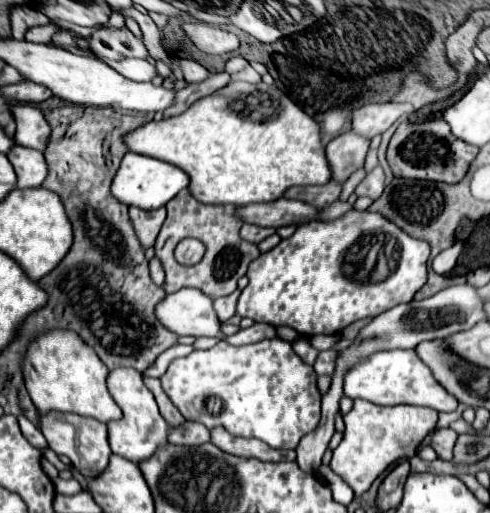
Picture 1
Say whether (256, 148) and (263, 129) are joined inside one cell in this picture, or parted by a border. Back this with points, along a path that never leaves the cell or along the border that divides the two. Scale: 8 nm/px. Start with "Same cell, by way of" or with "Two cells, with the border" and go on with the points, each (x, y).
Same cell, by way of (255, 137)

